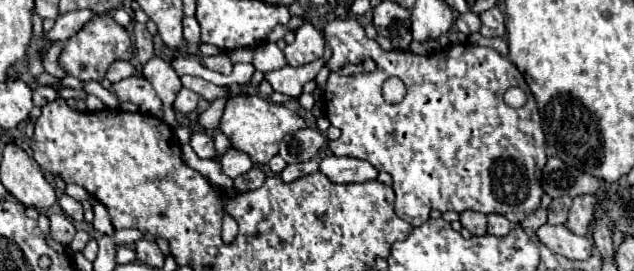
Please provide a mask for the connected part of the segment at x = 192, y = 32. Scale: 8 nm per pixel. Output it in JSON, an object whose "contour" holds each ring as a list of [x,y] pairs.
{"contour":[[[184,17],[184,39],[186,43],[200,45],[200,25],[196,17]]]}

